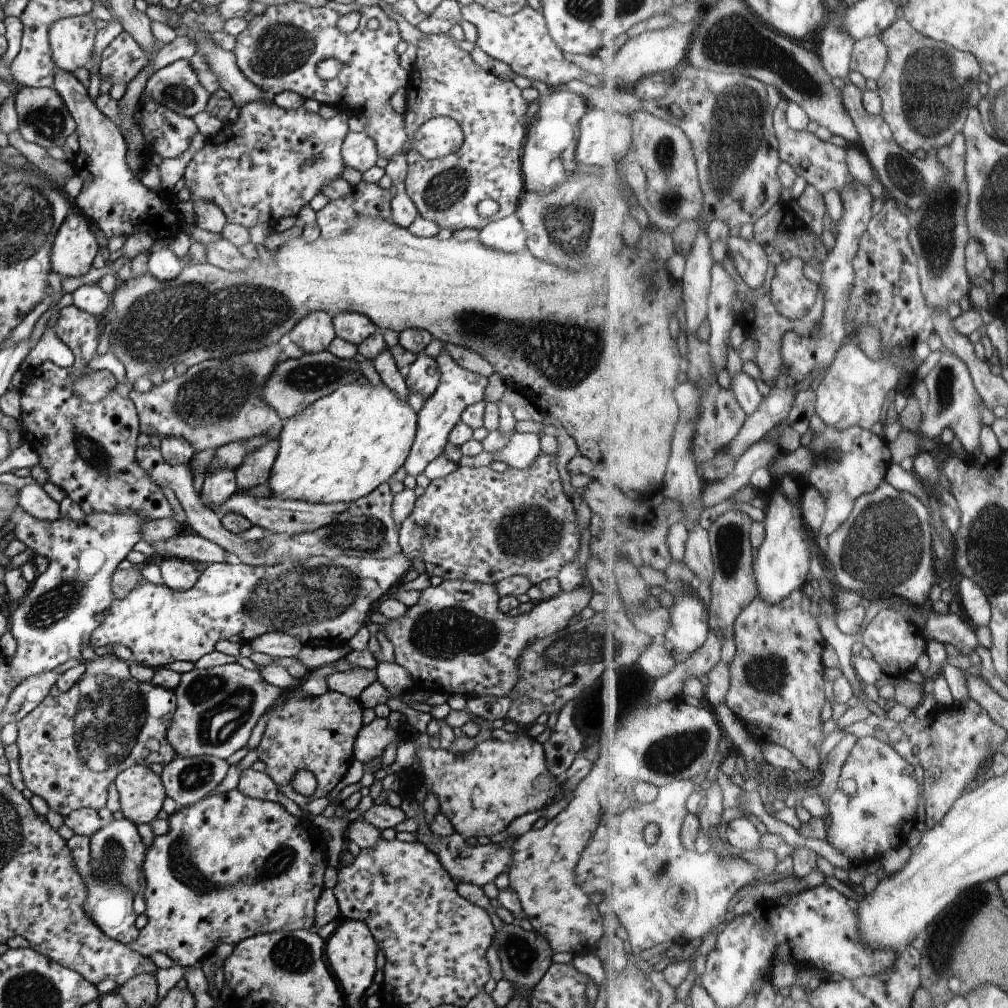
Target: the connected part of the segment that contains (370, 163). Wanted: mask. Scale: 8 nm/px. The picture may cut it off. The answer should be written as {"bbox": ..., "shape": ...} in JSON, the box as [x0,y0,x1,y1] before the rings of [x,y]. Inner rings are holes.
{"bbox":[341,132,379,173],"shape":[[[348,132],[341,147],[342,162],[345,167],[364,173],[374,167],[379,159],[376,144],[364,132]]]}

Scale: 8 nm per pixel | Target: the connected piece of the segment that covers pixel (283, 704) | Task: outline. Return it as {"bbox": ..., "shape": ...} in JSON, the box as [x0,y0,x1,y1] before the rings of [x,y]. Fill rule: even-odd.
{"bbox":[258,690,364,811],"shape":[[[289,690],[268,712],[270,720],[260,746],[258,758],[266,764],[265,773],[276,784],[281,794],[307,811],[310,802],[326,797],[344,778],[354,759],[356,737],[364,727],[363,706],[358,699],[329,690],[322,696],[296,696]],[[296,770],[308,770],[314,774],[317,788],[312,796],[302,796],[292,788],[292,776]]]}

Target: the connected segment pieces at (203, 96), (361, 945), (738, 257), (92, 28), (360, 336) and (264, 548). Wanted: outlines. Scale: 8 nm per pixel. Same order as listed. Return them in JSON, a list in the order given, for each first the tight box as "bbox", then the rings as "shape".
[{"bbox":[141,60,211,118],"shape":[[[178,60],[165,68],[158,69],[148,80],[141,98],[152,98],[187,118],[205,111],[211,94],[198,82],[198,74],[192,70],[188,60]]]},{"bbox":[325,919,376,1006],"shape":[[[341,919],[336,930],[326,940],[325,959],[343,992],[345,1002],[352,1006],[364,1005],[364,992],[373,983],[376,972],[376,945],[372,932],[364,922]]]},{"bbox":[729,237,770,289],"shape":[[[732,237],[729,241],[729,253],[738,264],[738,269],[751,288],[762,289],[766,284],[770,266],[768,266],[768,250],[755,237],[751,240]]]},{"bbox":[48,15,98,75],"shape":[[[87,15],[58,18],[48,28],[48,44],[53,64],[74,75],[74,70],[88,67],[94,40],[98,34],[96,18]]]},{"bbox":[331,312,380,345],"shape":[[[340,312],[331,318],[336,337],[358,345],[366,340],[370,334],[376,334],[380,330],[358,312]]]},{"bbox":[136,444,403,566],"shape":[[[151,444],[140,446],[136,450],[136,461],[158,487],[168,486],[186,511],[187,523],[192,530],[210,542],[218,544],[228,553],[236,555],[242,564],[248,566],[274,566],[287,560],[304,562],[309,557],[324,556],[330,559],[337,557],[373,557],[386,559],[403,553],[399,545],[398,526],[392,518],[394,494],[388,483],[383,483],[368,496],[348,503],[348,510],[334,516],[334,520],[319,530],[288,535],[285,533],[266,533],[262,540],[244,540],[229,532],[221,522],[221,516],[208,510],[200,500],[200,494],[194,491],[193,470],[190,465],[169,466],[165,463],[157,448]]]}]

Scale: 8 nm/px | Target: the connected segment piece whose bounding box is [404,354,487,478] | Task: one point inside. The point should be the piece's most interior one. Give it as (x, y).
(458, 388)

